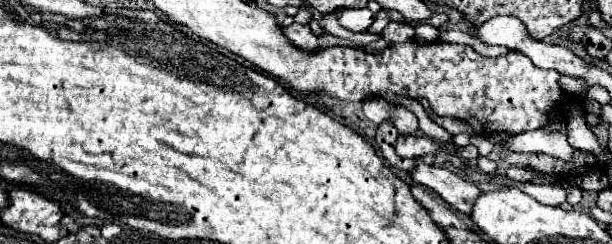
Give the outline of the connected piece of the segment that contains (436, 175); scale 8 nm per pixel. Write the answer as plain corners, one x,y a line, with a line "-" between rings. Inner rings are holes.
414,158
414,162
416,162
416,166
410,172
410,176
416,184
432,188
454,210
470,214
470,206
474,204
474,196
478,196
482,192
474,182
450,172
448,168
426,164
422,158

